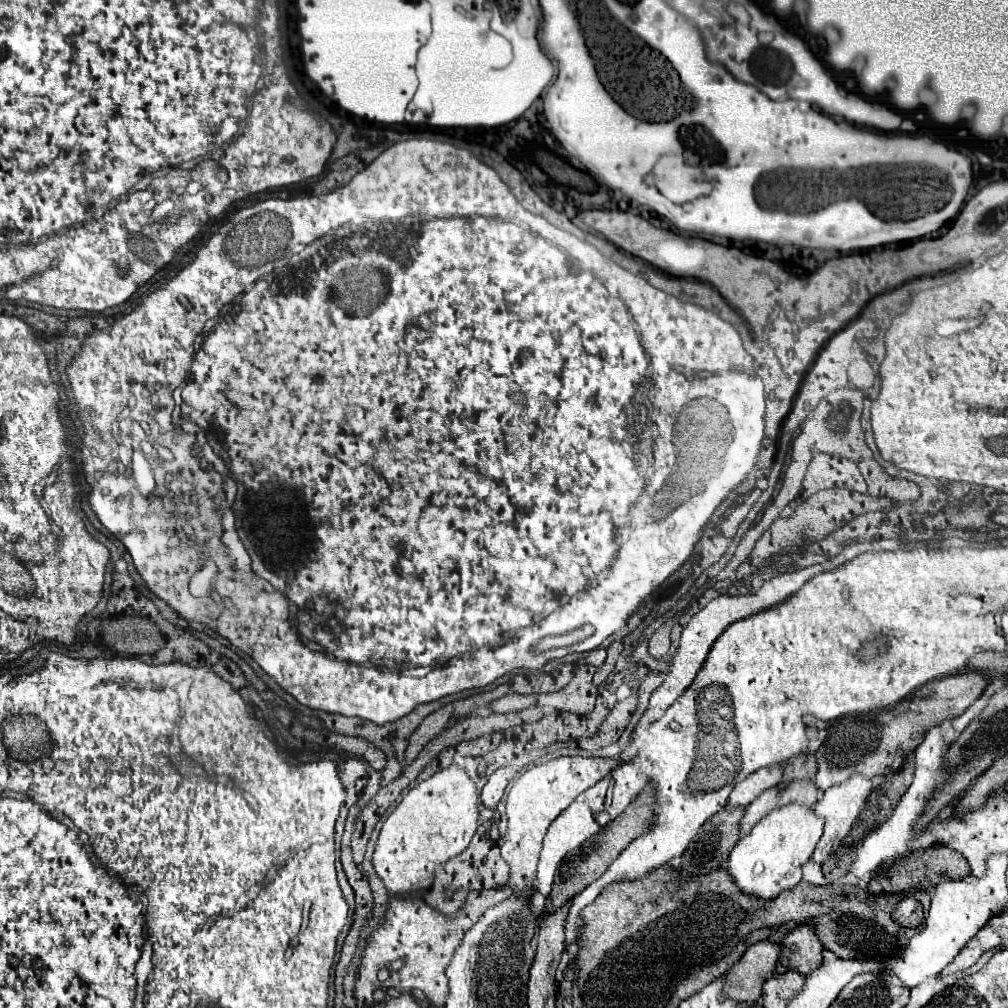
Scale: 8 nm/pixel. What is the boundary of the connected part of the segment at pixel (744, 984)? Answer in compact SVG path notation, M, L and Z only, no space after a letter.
M770 940L748 946L744 956L726 974L726 996L738 1002L756 1004L762 994L762 984L774 976L774 968L780 958L780 944Z

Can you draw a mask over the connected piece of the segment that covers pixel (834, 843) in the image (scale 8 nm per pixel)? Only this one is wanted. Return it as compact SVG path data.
M852 776L850 780L838 784L838 786L834 786L834 788L830 788L826 794L822 794L822 798L820 798L820 800L816 802L816 806L814 806L814 812L816 812L818 816L824 816L824 820L826 820L826 824L824 824L824 834L822 834L822 838L818 840L818 846L816 846L814 854L812 854L812 860L814 860L816 864L826 862L828 856L830 856L830 854L840 846L840 842L848 836L852 824L858 820L860 810L866 806L866 800L868 800L870 792L872 792L872 782L870 782L870 780L866 780L864 776Z

